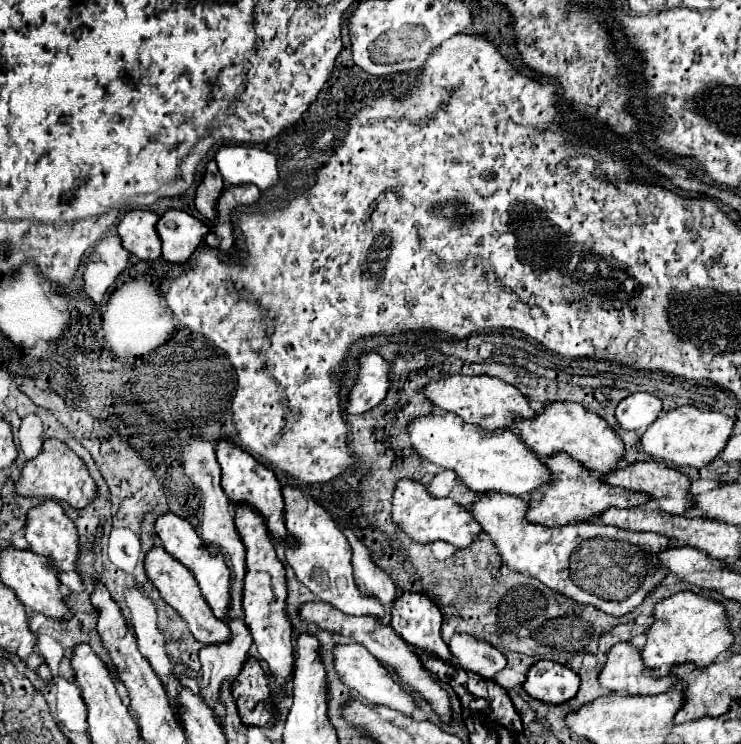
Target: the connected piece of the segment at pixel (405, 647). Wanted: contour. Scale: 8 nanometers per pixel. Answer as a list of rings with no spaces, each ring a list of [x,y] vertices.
[[[314,601],[314,603],[304,603],[300,605],[298,609],[300,617],[306,619],[306,621],[312,621],[316,623],[320,629],[326,629],[330,633],[340,633],[360,645],[364,645],[382,665],[386,665],[392,673],[396,673],[408,687],[412,687],[414,691],[420,693],[422,699],[426,699],[432,709],[436,711],[436,715],[440,715],[440,719],[444,723],[452,723],[454,721],[454,713],[452,713],[452,699],[448,695],[448,691],[436,681],[432,679],[432,673],[422,665],[422,659],[418,655],[418,651],[410,645],[410,643],[404,643],[404,639],[386,623],[382,623],[380,619],[372,617],[372,615],[346,615],[342,611],[338,611],[336,607],[328,605],[328,603],[322,603],[322,601]]]

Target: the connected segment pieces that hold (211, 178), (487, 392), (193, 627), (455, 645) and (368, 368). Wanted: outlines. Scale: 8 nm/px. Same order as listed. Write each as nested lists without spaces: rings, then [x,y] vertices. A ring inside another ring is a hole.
[[[210,161],[206,165],[206,175],[202,179],[202,183],[196,189],[196,209],[210,221],[216,219],[216,201],[220,199],[220,195],[224,193],[226,185],[224,179],[216,167],[216,161]]]
[[[448,375],[438,381],[428,381],[424,387],[424,395],[428,395],[428,401],[438,405],[440,409],[452,411],[452,413],[460,415],[466,423],[482,425],[484,429],[510,427],[514,415],[520,415],[526,419],[536,415],[528,407],[528,399],[520,391],[516,391],[512,385],[508,385],[496,377],[488,377],[488,375],[472,375],[472,377]]]
[[[152,545],[152,549],[146,553],[144,569],[146,569],[148,579],[150,579],[150,581],[154,583],[154,587],[160,591],[160,597],[162,597],[172,609],[176,609],[176,611],[182,615],[182,619],[188,623],[192,635],[194,635],[202,645],[222,643],[222,641],[228,639],[228,635],[230,635],[228,625],[212,615],[212,609],[208,607],[208,603],[204,603],[204,597],[202,597],[202,593],[200,593],[200,587],[198,587],[196,579],[192,579],[192,573],[188,571],[188,567],[184,567],[180,561],[176,561],[172,555],[168,555],[162,545]]]
[[[456,633],[448,647],[460,667],[480,675],[482,679],[492,679],[508,665],[504,653],[500,653],[494,645],[466,633]]]
[[[360,353],[358,355],[358,373],[356,381],[348,393],[346,411],[352,415],[364,413],[376,403],[380,403],[388,391],[388,367],[380,355],[376,353]]]

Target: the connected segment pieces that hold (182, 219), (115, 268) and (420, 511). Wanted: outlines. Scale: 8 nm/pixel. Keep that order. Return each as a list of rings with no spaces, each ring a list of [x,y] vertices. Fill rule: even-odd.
[[[176,209],[162,213],[156,227],[162,239],[162,257],[176,265],[186,263],[210,233],[202,221]]]
[[[108,235],[94,247],[84,269],[84,289],[92,301],[102,301],[102,295],[126,269],[128,259],[130,253],[122,247],[120,235]]]
[[[400,479],[392,493],[392,521],[414,541],[414,543],[432,543],[432,541],[448,541],[456,547],[466,547],[480,533],[480,525],[472,519],[472,515],[450,497],[436,499],[432,497],[422,483],[412,479]]]

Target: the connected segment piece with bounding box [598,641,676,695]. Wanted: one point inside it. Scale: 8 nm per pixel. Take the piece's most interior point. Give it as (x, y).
(623, 672)

